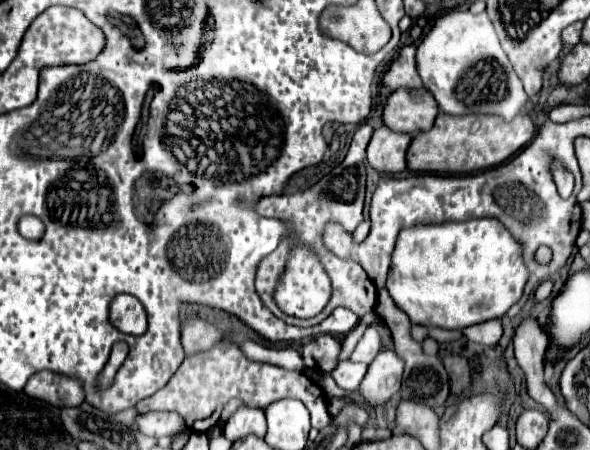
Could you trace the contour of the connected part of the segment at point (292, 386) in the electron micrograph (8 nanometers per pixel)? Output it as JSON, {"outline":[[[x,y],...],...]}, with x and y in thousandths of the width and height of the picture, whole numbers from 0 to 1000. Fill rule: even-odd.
{"outline":[[[390,756],[366,764],[353,782],[339,782],[325,796],[315,796],[275,867],[268,867],[261,880],[251,880],[244,893],[234,893],[231,907],[241,920],[258,911],[295,911],[305,924],[312,924],[315,947],[322,956],[353,960],[373,933],[373,916],[390,884],[410,884],[417,902],[441,911],[451,911],[451,902],[458,902],[468,889],[502,884],[519,898],[532,951],[546,956],[549,947],[556,947],[556,938],[563,938],[553,907],[549,871],[539,853],[529,849],[525,836],[461,809],[431,809],[417,800],[414,787]]]}

